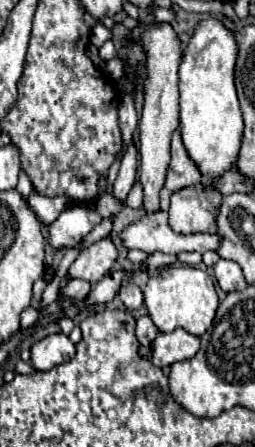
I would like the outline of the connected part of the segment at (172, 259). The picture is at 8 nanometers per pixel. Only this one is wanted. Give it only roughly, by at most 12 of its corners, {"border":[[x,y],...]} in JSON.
{"border":[[152,252],[142,262],[140,270],[156,270],[176,264],[176,256]]}

